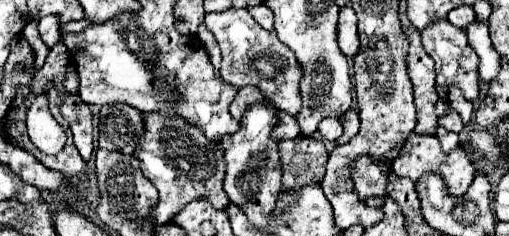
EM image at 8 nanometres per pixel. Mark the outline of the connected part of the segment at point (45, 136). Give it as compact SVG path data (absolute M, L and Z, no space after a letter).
M38 97L28 107L26 127L28 127L28 135L34 141L34 145L46 155L56 155L66 143L66 133L58 125L58 121L52 117L52 113L48 111L46 97Z

